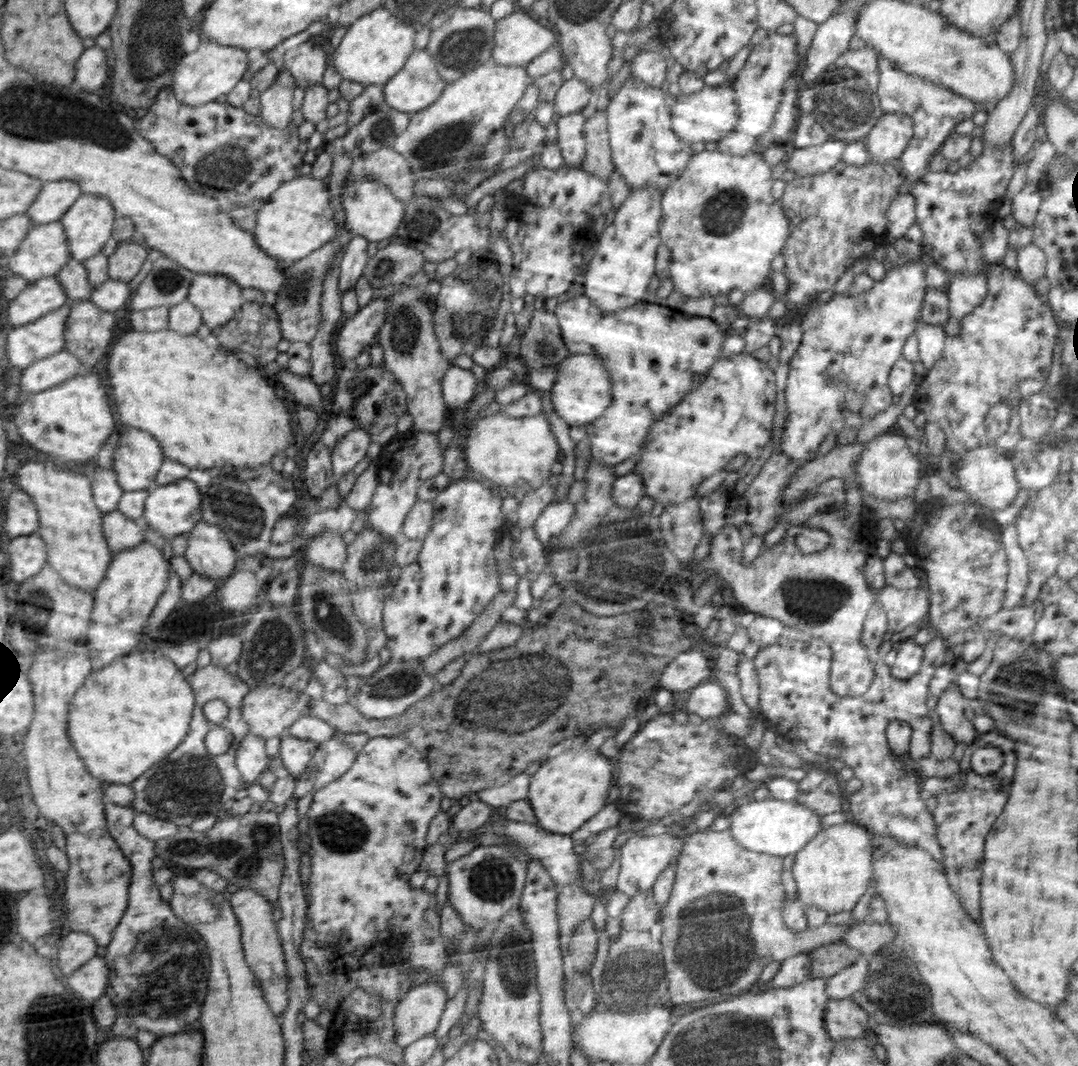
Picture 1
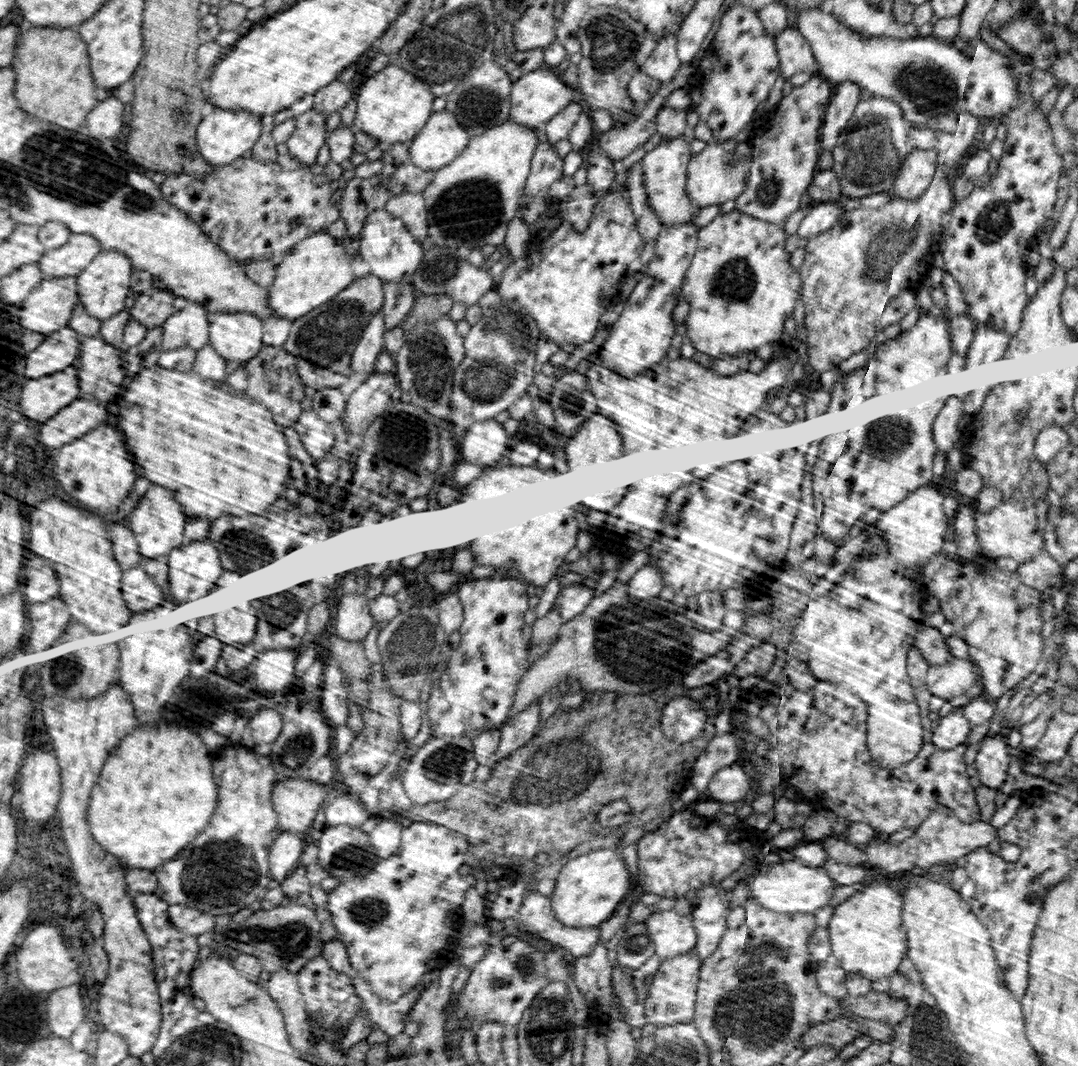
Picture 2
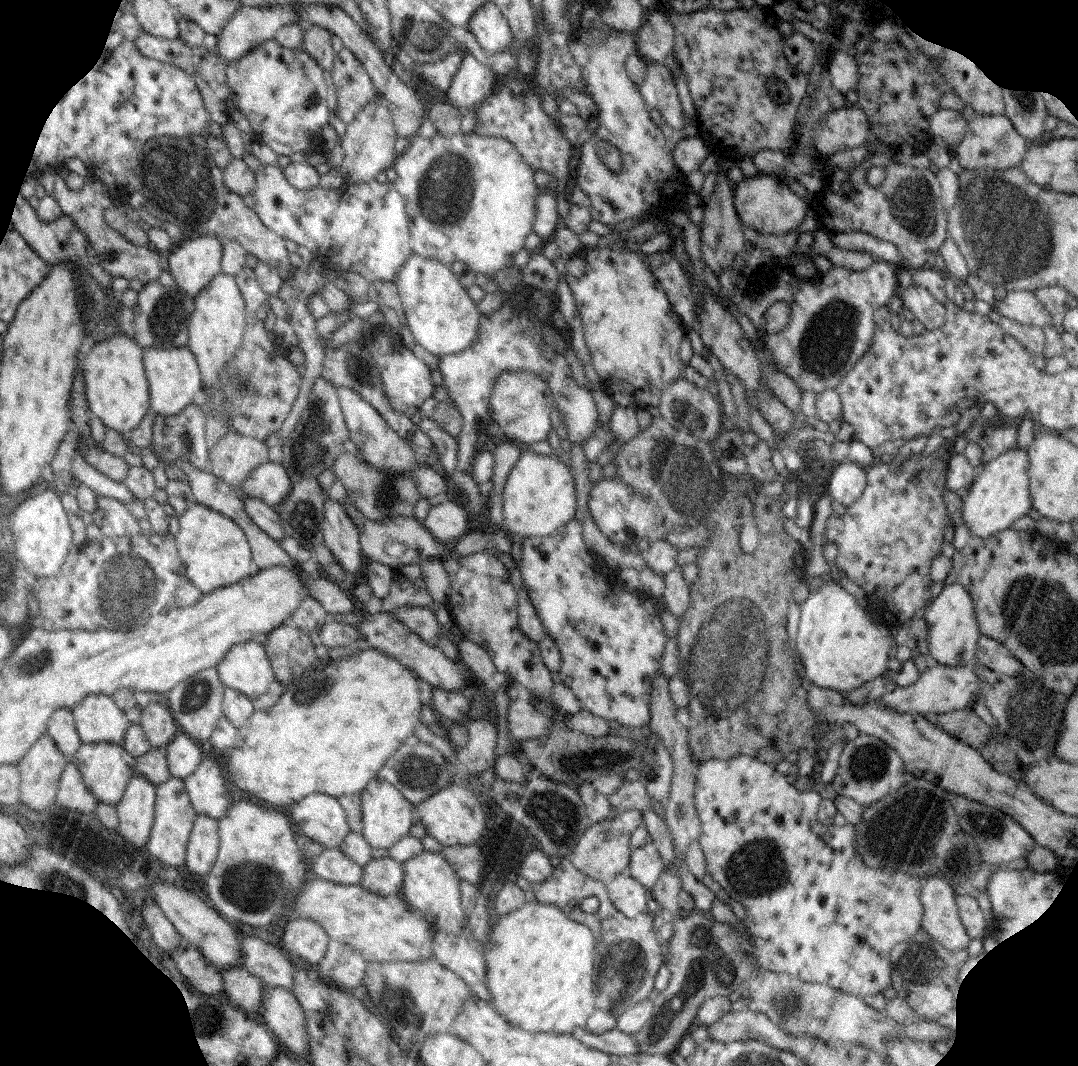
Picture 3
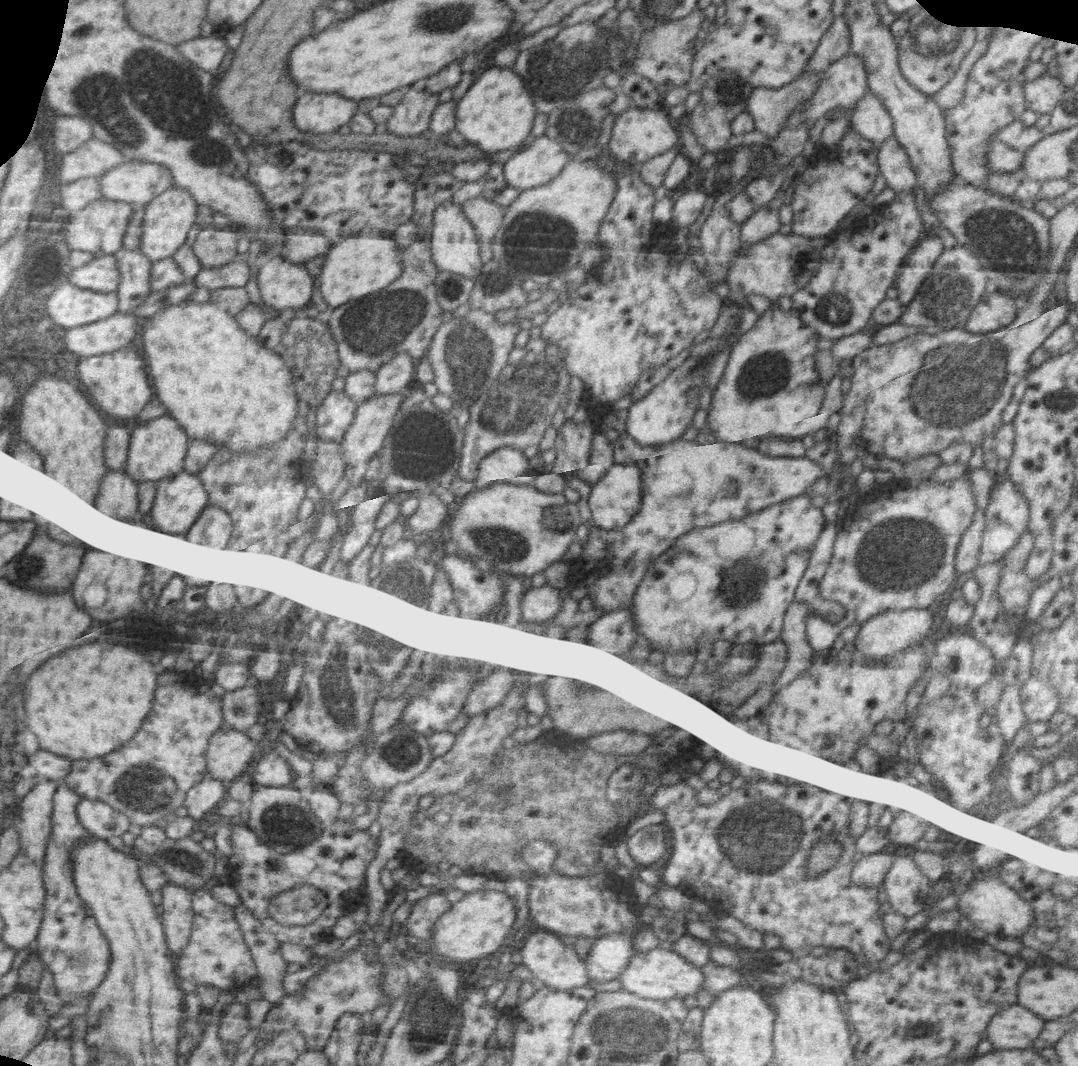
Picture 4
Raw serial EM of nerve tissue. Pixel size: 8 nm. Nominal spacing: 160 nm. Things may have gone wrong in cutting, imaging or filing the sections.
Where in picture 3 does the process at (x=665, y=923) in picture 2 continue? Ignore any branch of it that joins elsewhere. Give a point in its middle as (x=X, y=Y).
(x=954, y=633)

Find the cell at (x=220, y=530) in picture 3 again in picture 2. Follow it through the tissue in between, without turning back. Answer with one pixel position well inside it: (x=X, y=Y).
(x=319, y=268)

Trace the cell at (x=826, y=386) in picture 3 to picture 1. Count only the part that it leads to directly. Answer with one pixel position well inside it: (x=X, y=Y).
(x=824, y=595)

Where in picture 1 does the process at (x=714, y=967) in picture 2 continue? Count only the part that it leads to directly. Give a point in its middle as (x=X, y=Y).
(x=724, y=923)

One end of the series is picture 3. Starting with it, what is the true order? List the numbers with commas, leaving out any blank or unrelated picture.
3, 1, 2, 4

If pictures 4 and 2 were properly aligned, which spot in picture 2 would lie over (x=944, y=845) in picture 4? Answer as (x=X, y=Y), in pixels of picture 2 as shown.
(x=1008, y=693)

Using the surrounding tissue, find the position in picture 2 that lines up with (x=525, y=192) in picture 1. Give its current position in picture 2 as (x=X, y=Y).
(x=554, y=247)

